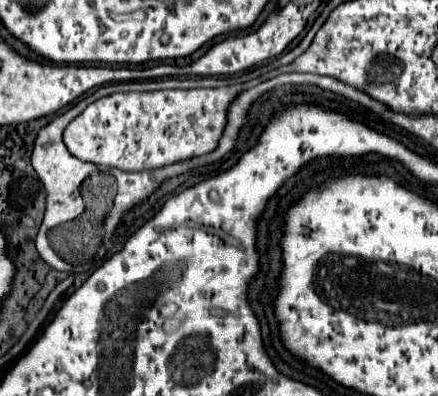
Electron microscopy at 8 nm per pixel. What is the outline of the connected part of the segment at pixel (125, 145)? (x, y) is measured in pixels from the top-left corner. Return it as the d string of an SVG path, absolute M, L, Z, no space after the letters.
M247 85L219 89L169 89L113 93L93 101L63 133L67 149L81 161L123 171L157 169L175 161L205 155L217 147L227 121L227 107Z

